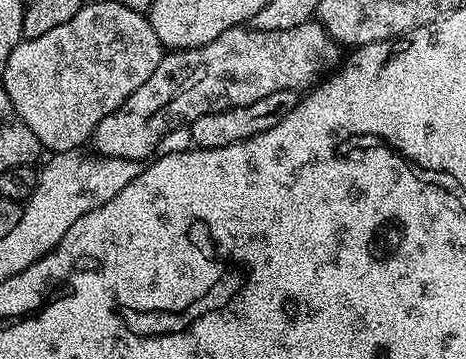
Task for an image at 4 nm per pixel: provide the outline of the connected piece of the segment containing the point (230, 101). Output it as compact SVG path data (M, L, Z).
M316 20L298 24L298 28L286 28L286 32L262 32L253 30L247 25L235 26L222 32L222 36L210 40L210 44L165 53L158 68L154 68L150 80L146 80L146 84L142 84L142 88L131 94L117 110L110 112L106 120L97 124L90 139L91 145L96 145L93 146L95 153L103 157L140 162L156 154L156 145L171 130L187 127L194 120L198 120L198 116L206 116L206 112L222 112L254 104L254 100L262 100L262 96L270 96L270 92L307 91L340 65L342 61L340 53L342 53L340 43L335 42L326 32L326 28Z

